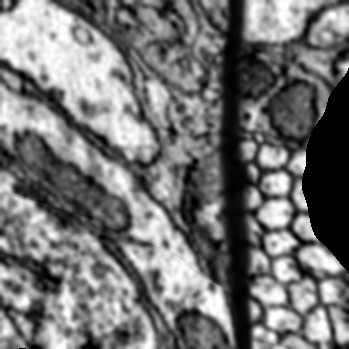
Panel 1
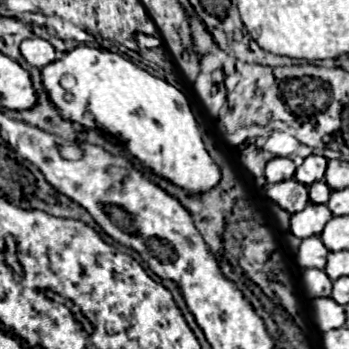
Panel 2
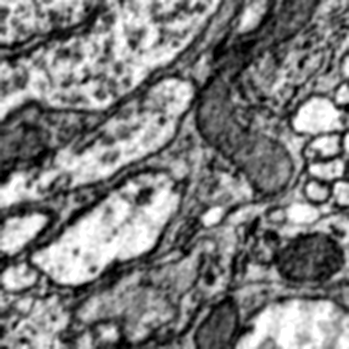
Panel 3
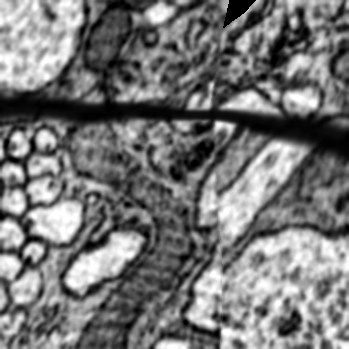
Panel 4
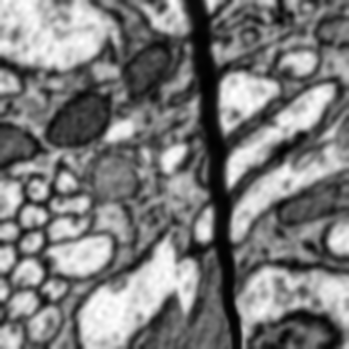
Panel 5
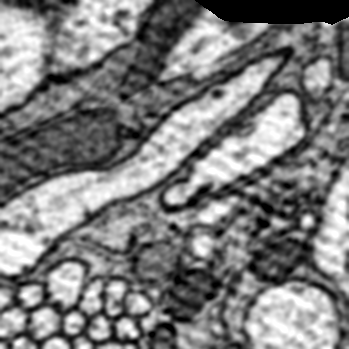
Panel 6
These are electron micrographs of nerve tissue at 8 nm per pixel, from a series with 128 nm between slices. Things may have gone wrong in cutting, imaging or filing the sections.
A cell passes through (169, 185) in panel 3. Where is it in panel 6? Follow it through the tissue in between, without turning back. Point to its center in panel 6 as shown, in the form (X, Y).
(274, 130)

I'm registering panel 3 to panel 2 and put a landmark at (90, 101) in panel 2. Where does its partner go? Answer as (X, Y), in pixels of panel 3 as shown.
(72, 229)

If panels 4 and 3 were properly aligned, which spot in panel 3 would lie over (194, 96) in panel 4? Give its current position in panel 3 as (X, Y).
(144, 249)

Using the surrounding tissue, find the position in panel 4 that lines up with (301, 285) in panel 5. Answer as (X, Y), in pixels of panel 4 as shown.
(294, 271)

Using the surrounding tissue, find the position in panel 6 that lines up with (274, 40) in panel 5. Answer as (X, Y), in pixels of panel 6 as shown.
(341, 94)

